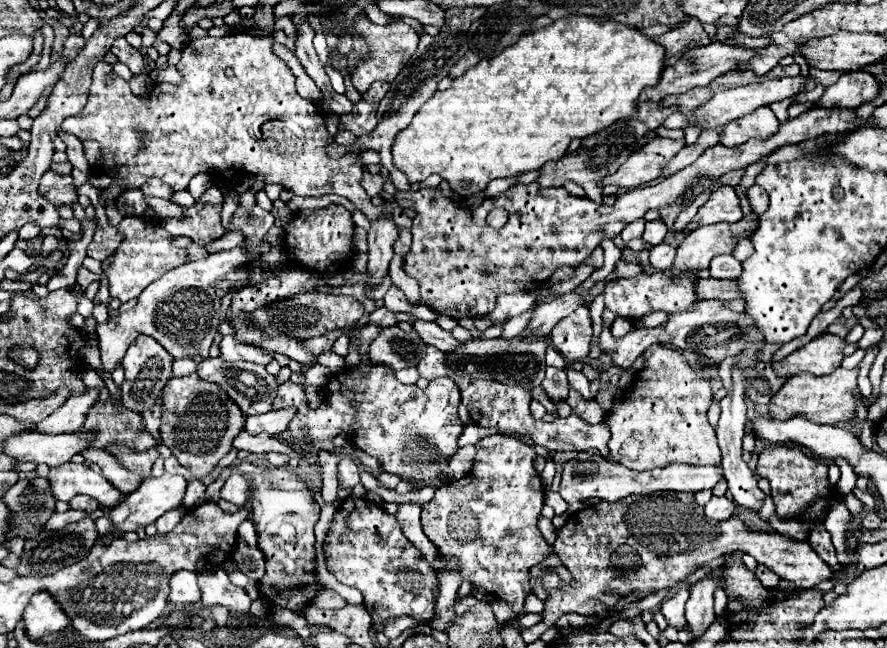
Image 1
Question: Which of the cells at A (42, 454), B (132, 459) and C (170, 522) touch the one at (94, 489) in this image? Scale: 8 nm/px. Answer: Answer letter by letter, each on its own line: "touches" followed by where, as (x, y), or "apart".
A: touches (60, 465)
B: apart
C: apart

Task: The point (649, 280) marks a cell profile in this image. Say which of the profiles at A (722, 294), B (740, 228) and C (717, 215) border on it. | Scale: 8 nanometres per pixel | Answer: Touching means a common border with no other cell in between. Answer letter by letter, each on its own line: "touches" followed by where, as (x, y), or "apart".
A: touches (694, 290)
B: touches (682, 273)
C: apart

